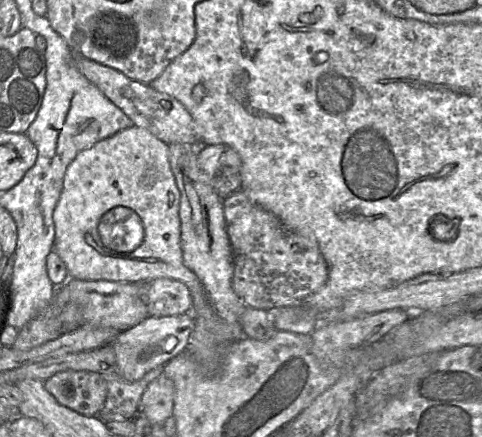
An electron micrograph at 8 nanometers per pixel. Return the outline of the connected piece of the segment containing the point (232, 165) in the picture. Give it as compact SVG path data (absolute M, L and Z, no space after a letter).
M224 144L200 146L198 166L222 199L241 189L242 160L232 147Z

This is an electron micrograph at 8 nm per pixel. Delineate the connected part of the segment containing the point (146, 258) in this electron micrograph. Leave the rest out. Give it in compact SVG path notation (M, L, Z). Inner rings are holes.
M143 128L125 129L81 152L69 165L53 214L54 250L65 262L70 276L78 280L141 284L171 279L184 283L192 295L191 314L195 318L195 329L187 354L197 362L205 375L220 376L223 349L231 343L234 328L228 327L220 319L201 280L184 262L180 203L181 193L170 166L169 146Z

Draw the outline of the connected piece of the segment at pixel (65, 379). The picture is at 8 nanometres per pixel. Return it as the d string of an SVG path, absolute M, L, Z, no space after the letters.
M66 370L44 382L46 390L63 406L86 417L98 417L108 397L108 383L102 375L87 371Z

